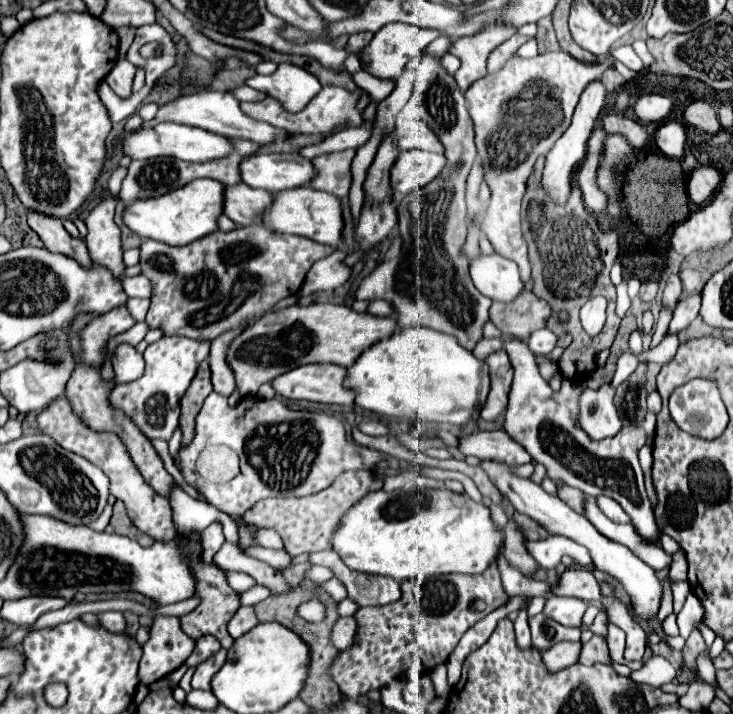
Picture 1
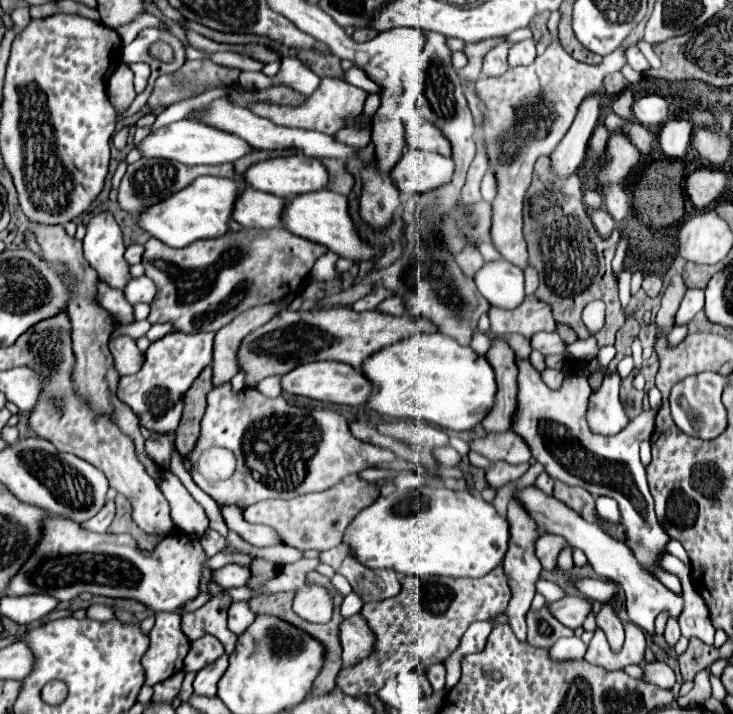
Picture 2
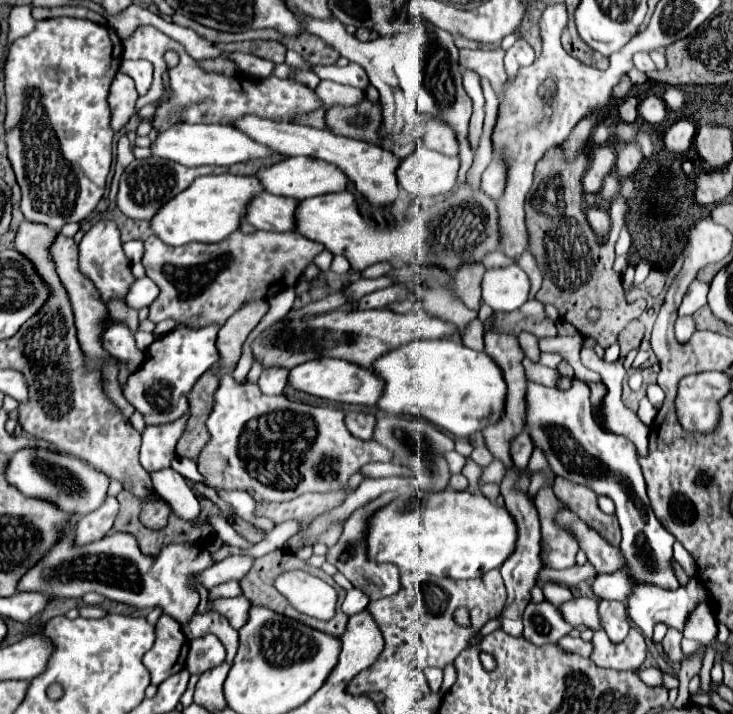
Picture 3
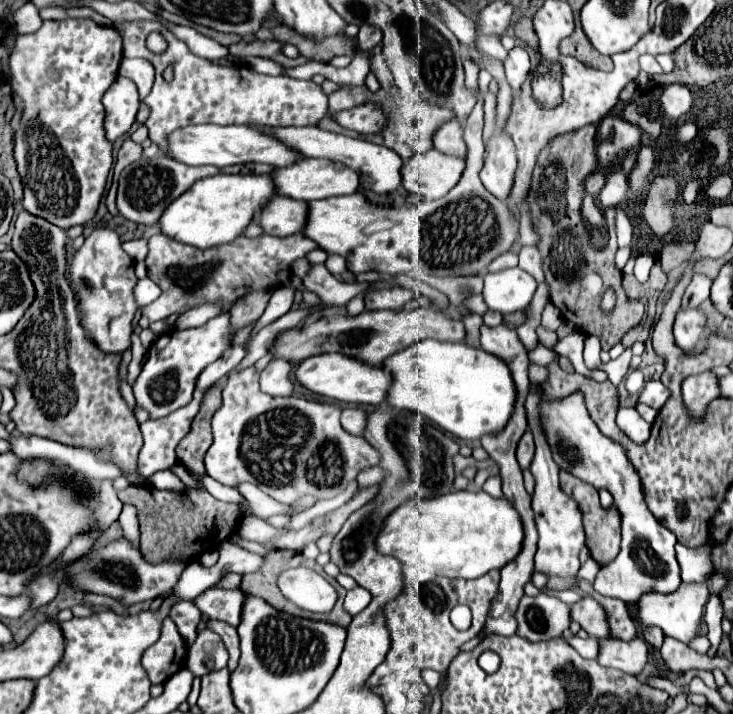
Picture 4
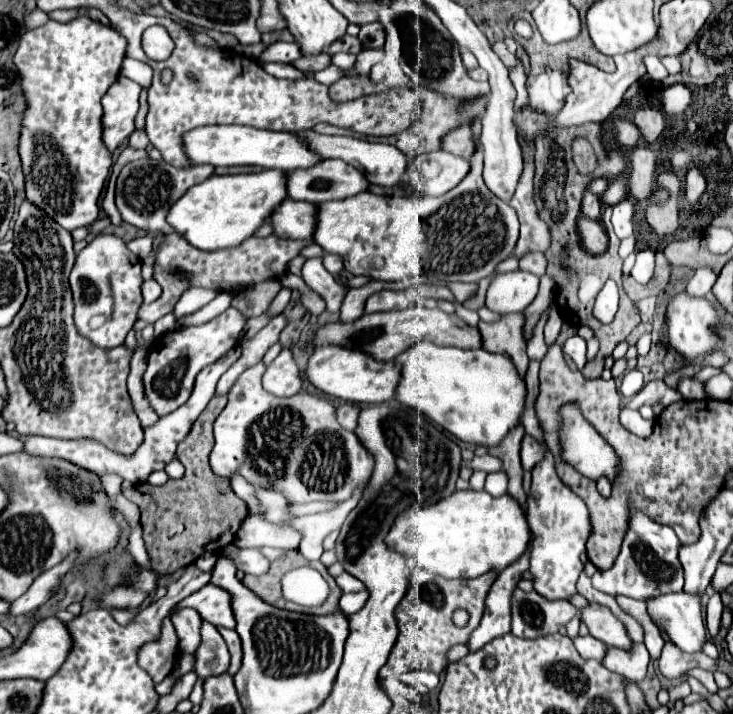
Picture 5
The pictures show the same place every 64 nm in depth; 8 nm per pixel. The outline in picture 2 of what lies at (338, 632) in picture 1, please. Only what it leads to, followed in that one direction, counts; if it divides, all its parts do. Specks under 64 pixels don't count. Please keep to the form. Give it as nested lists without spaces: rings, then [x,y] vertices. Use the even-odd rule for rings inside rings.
[[[356,614],[342,622],[340,642],[342,642],[342,668],[352,668],[354,664],[360,664],[366,654],[372,652],[374,632],[366,628],[364,616]]]

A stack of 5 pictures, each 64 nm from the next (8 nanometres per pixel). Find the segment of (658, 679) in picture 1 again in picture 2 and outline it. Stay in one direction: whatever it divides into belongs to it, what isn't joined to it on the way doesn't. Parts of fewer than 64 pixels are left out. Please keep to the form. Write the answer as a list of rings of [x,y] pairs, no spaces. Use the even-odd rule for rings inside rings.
[[[652,662],[652,664],[646,664],[644,666],[644,672],[646,672],[646,682],[652,682],[660,688],[672,688],[676,684],[676,676],[672,672],[672,668],[666,664],[666,662]]]

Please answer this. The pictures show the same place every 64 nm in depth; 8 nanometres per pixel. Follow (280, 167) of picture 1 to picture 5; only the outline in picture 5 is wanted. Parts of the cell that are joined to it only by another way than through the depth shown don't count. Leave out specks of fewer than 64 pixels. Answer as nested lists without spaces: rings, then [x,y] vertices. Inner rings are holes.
[[[322,160],[310,170],[288,172],[286,186],[288,186],[288,196],[292,200],[306,200],[312,204],[322,204],[330,200],[344,200],[344,198],[356,196],[358,192],[366,192],[370,188],[370,182],[366,182],[366,176],[362,176],[360,170],[346,164],[344,160]]]

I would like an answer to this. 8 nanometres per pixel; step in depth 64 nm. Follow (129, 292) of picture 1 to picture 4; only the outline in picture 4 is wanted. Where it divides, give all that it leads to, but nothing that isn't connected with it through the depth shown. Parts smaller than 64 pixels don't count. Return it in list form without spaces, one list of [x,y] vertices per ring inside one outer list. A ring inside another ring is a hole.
[[[144,278],[144,280],[140,280],[140,282],[136,284],[136,288],[134,288],[134,296],[136,296],[136,300],[138,300],[138,311],[136,315],[139,316],[134,317],[132,322],[133,327],[140,319],[140,309],[142,306],[146,306],[146,304],[154,302],[154,300],[160,296],[160,286],[158,286],[156,282],[152,282],[150,278]]]

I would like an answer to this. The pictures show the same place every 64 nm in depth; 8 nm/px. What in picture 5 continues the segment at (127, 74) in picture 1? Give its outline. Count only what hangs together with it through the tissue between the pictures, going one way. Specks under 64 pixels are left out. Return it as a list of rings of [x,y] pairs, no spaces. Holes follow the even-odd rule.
[[[120,76],[104,94],[102,128],[104,144],[108,152],[114,152],[134,132],[134,116],[138,112],[140,86],[130,78]]]

